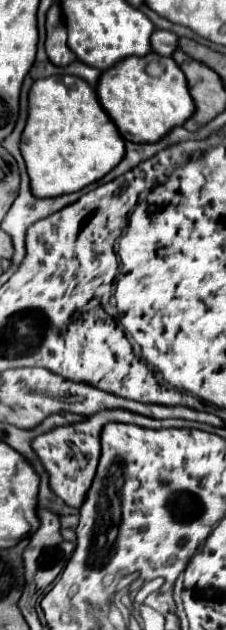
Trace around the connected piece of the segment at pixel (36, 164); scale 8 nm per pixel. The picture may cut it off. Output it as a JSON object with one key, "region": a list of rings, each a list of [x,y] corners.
{"region":[[[49,76],[31,86],[29,116],[19,148],[37,198],[79,192],[109,174],[125,154],[125,142],[101,108],[95,90],[77,76]]]}

